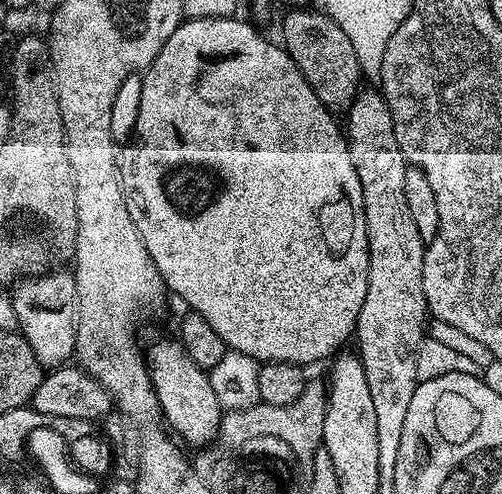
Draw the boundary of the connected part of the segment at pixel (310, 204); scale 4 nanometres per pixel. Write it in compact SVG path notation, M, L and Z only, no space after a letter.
M233 16L227 18L199 18L198 20L186 19L167 38L163 50L150 62L148 68L144 69L141 80L141 93L137 96L137 121L133 124L133 141L124 149L120 149L117 157L117 169L121 175L121 185L123 194L127 202L127 214L131 214L131 222L135 222L135 230L139 230L139 238L143 238L143 246L147 246L147 254L151 254L151 262L159 270L163 278L166 289L173 292L181 300L189 303L188 307L194 312L198 312L203 318L207 318L207 323L213 327L215 334L223 338L226 349L234 352L242 352L249 355L251 359L258 362L270 364L271 362L287 362L288 364L300 364L310 366L317 364L320 360L328 361L334 354L340 353L345 343L350 343L351 337L357 330L357 319L359 310L363 306L363 298L367 298L367 266L369 265L369 243L367 242L367 226L365 225L365 207L363 206L363 186L359 186L359 174L355 174L355 166L351 163L351 150L346 133L336 124L334 113L319 102L315 90L305 81L305 76L295 66L295 62L285 53L284 47L280 43L268 40L265 36L260 36L248 19L237 20Z

